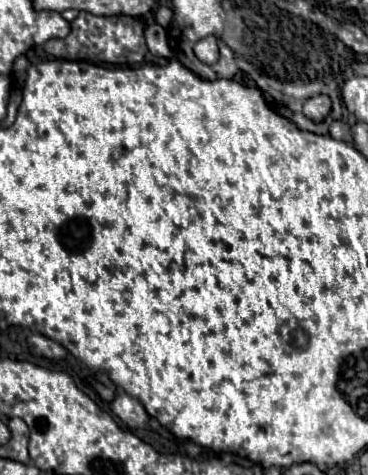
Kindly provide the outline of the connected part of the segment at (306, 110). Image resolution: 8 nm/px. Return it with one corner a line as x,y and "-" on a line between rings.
325,94
309,98
303,106
303,114
313,122
323,122
329,112
331,112
331,98

